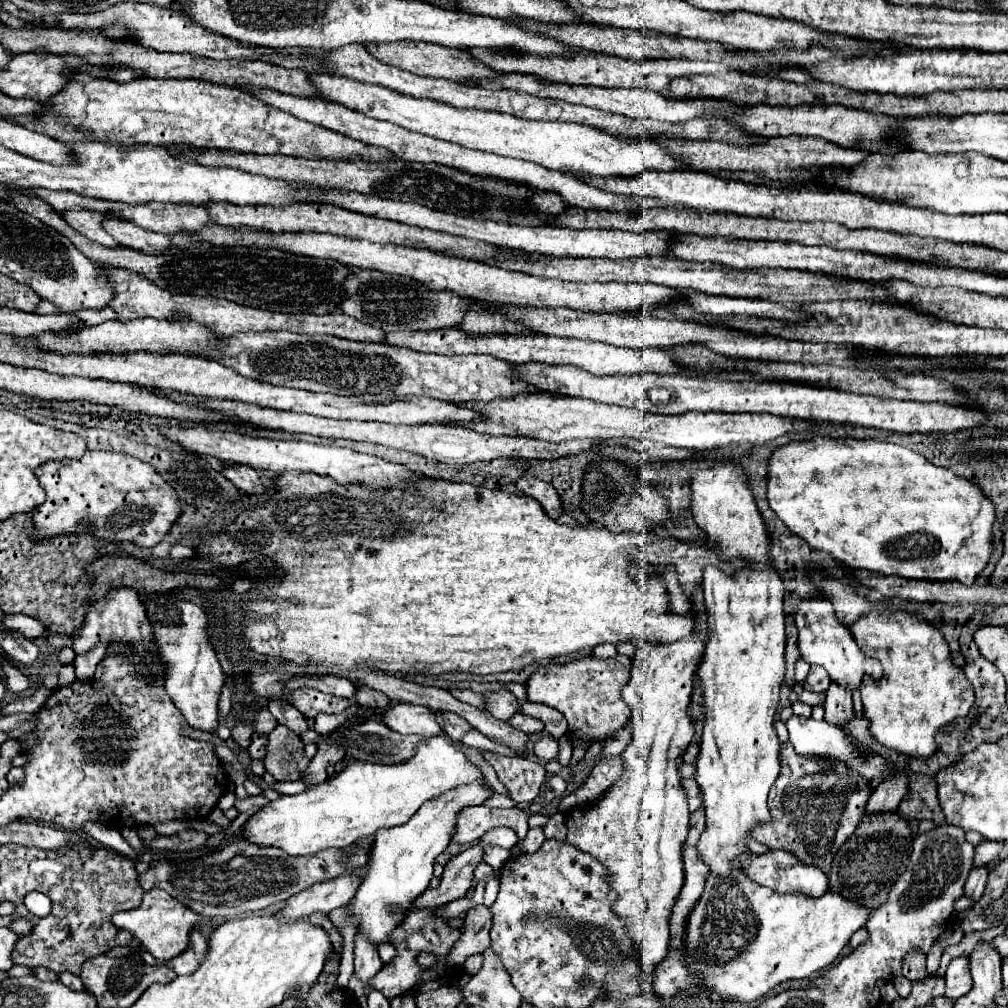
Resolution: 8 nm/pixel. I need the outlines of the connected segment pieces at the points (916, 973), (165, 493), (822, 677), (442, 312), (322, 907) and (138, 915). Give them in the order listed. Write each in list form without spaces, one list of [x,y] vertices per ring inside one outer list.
[[[910,951],[904,957],[902,973],[910,981],[922,981],[928,975],[926,973],[926,955],[924,955],[924,951]]]
[[[86,451],[80,459],[62,459],[48,461],[36,469],[36,477],[46,491],[46,501],[34,509],[36,537],[44,539],[50,535],[60,535],[68,531],[80,531],[86,525],[98,535],[98,539],[110,541],[134,541],[144,547],[154,547],[160,543],[172,529],[174,521],[182,515],[182,503],[162,479],[162,475],[142,459],[116,451]]]
[[[812,665],[812,667],[810,667],[810,673],[808,673],[806,681],[804,681],[804,689],[806,689],[806,691],[826,691],[828,687],[830,687],[830,677],[828,677],[828,673],[826,673],[822,667]]]
[[[354,269],[354,273],[356,275],[350,275],[344,281],[346,299],[342,301],[342,311],[364,323],[380,327],[386,333],[402,331],[402,329],[430,331],[430,329],[454,327],[462,321],[470,305],[468,303],[470,299],[460,299],[458,295],[452,295],[448,291],[442,291],[442,293],[428,291],[424,285],[408,277],[386,275],[386,273],[368,271],[368,269]]]
[[[346,873],[346,875],[338,875],[336,879],[330,879],[330,881],[314,883],[312,887],[292,895],[284,903],[282,915],[286,921],[294,921],[298,917],[304,917],[304,915],[310,915],[316,911],[330,913],[336,907],[344,907],[354,897],[358,881],[360,881],[360,875]]]
[[[150,889],[148,893],[144,893],[144,899],[142,899],[142,905],[136,907],[136,909],[130,909],[130,911],[120,911],[120,913],[114,913],[112,917],[112,923],[114,927],[122,929],[122,931],[128,931],[130,935],[138,937],[142,947],[160,963],[180,955],[186,945],[188,945],[188,933],[198,925],[200,921],[200,915],[196,915],[192,909],[184,907],[182,903],[178,903],[172,895],[168,895],[166,891],[162,889]]]

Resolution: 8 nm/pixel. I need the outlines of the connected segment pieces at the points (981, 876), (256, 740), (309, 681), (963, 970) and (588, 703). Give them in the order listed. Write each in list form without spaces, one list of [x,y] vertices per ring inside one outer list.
[[[986,867],[972,869],[970,871],[970,877],[966,881],[966,887],[964,887],[964,897],[972,899],[972,903],[976,903],[982,897],[982,893],[984,893],[986,877],[988,877],[988,869]]]
[[[254,733],[248,747],[248,754],[252,760],[263,760],[266,754],[266,734]]]
[[[316,675],[316,677],[304,677],[304,679],[294,679],[286,683],[286,689],[296,689],[296,687],[314,687],[318,691],[336,695],[336,697],[346,697],[350,701],[356,699],[356,683],[350,679],[342,679],[342,677],[334,677],[334,675]]]
[[[966,957],[952,959],[946,969],[946,993],[944,995],[950,999],[958,999],[966,995],[970,987],[972,987],[972,977],[968,969],[968,959]]]
[[[584,657],[566,665],[540,667],[526,683],[528,701],[544,703],[560,711],[568,721],[568,737],[574,743],[604,743],[628,725],[628,705],[620,699],[622,687],[628,683],[628,657],[610,659]]]

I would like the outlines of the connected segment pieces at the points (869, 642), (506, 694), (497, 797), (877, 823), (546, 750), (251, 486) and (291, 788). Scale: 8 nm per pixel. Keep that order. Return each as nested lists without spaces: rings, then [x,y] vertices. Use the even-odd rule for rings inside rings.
[[[870,611],[862,615],[850,627],[850,631],[864,655],[878,659],[884,667],[884,679],[878,687],[872,679],[864,679],[864,683],[860,685],[864,717],[870,721],[872,737],[876,739],[876,743],[880,743],[880,747],[892,749],[908,759],[930,759],[940,749],[940,745],[936,743],[936,733],[946,731],[948,723],[952,723],[954,719],[968,715],[974,703],[972,683],[968,683],[964,671],[952,663],[950,649],[942,633],[930,623],[918,619],[914,613],[906,611]]]
[[[506,689],[486,695],[486,711],[500,721],[510,719],[518,709],[520,709],[520,705],[518,705],[516,697]]]
[[[492,793],[491,797],[488,797],[484,804],[492,808],[510,808],[516,807],[516,802],[510,799],[506,795],[499,793]]]
[[[886,813],[862,821],[832,861],[832,871],[828,875],[830,891],[868,907],[870,913],[876,911],[888,901],[888,891],[906,871],[912,851],[912,839],[914,837],[908,827],[908,821],[900,819],[896,813]]]
[[[542,737],[542,739],[538,739],[538,741],[534,743],[532,753],[534,753],[540,761],[552,761],[552,759],[556,759],[556,755],[558,755],[558,743],[556,743],[556,739],[552,739],[552,737]]]
[[[226,465],[224,477],[230,479],[240,491],[244,491],[248,495],[262,495],[266,491],[266,487],[262,485],[262,479],[260,479],[258,471],[254,471],[252,467]]]
[[[290,781],[290,783],[276,783],[274,789],[280,791],[282,795],[298,795],[298,793],[304,791],[306,787],[302,785],[302,781]]]

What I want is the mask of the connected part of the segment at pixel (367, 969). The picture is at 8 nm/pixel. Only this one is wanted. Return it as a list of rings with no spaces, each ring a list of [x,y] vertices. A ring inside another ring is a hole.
[[[358,937],[354,943],[354,975],[362,981],[364,989],[370,987],[370,979],[384,967],[378,957],[378,951],[364,937]]]

